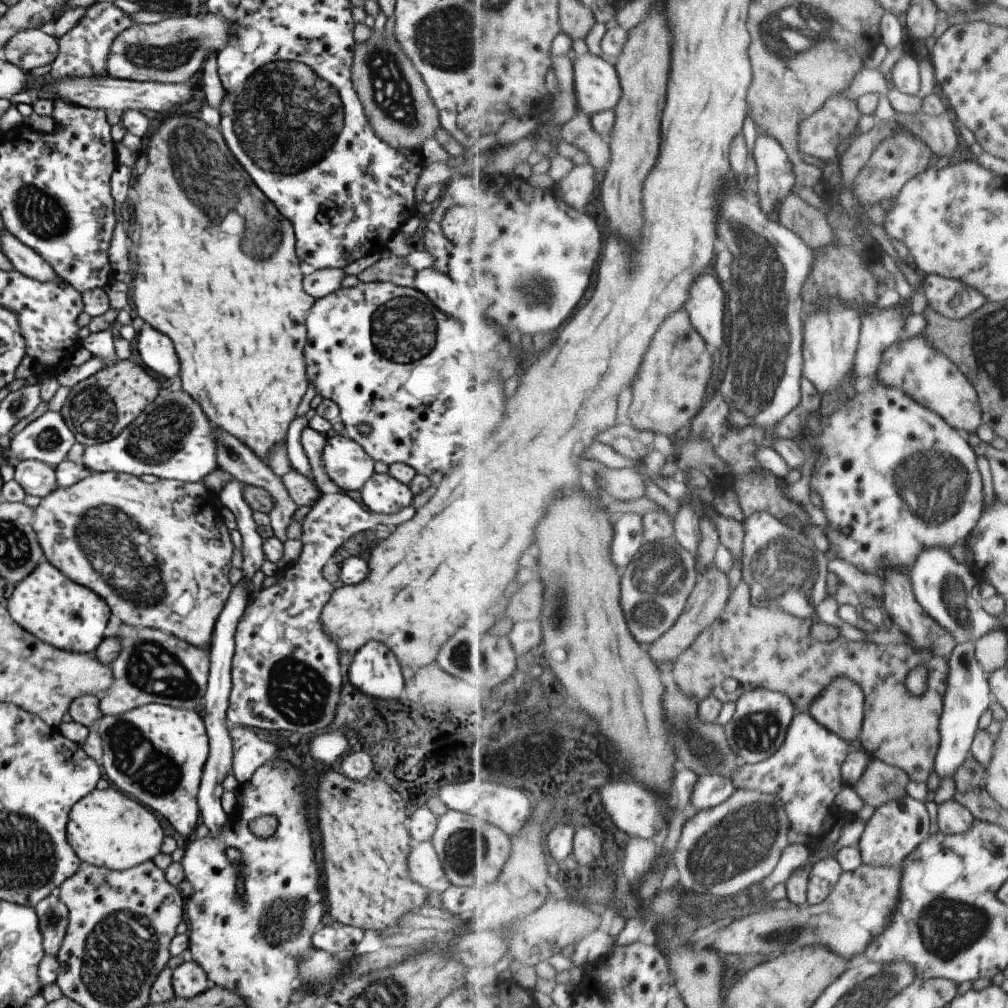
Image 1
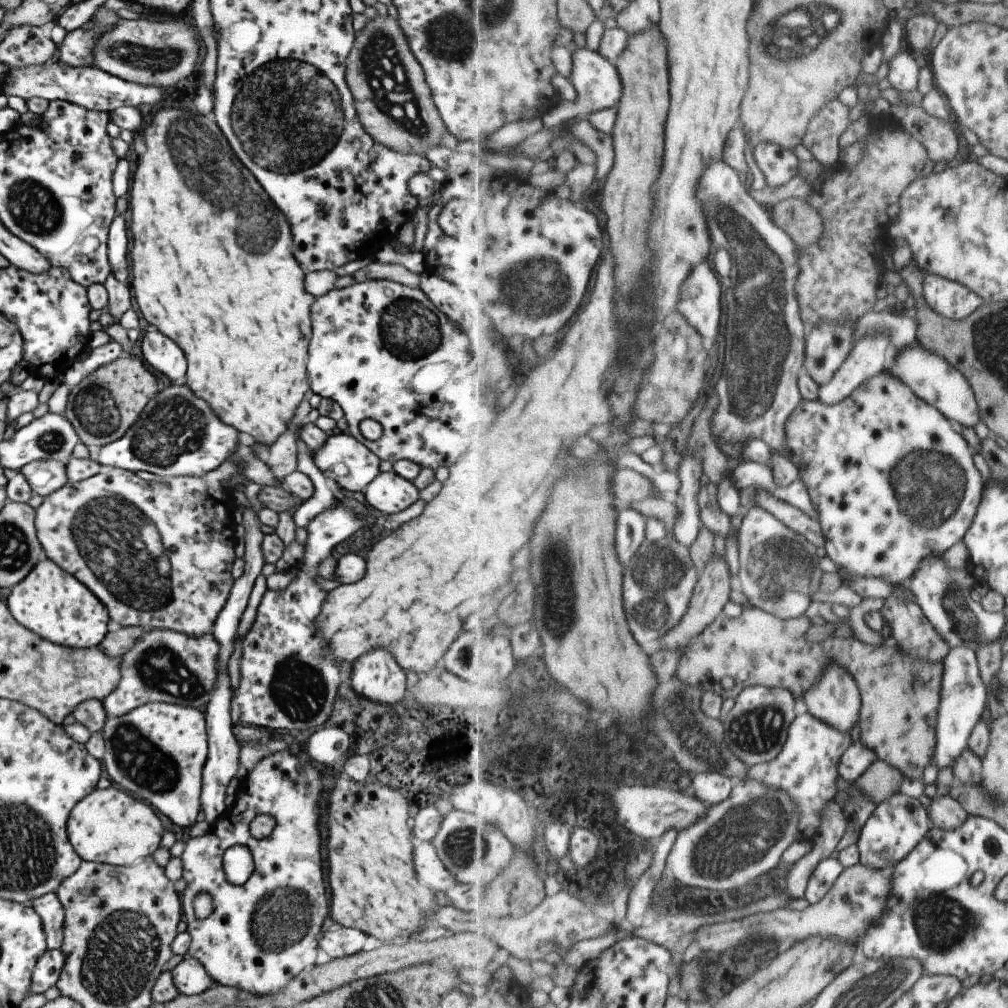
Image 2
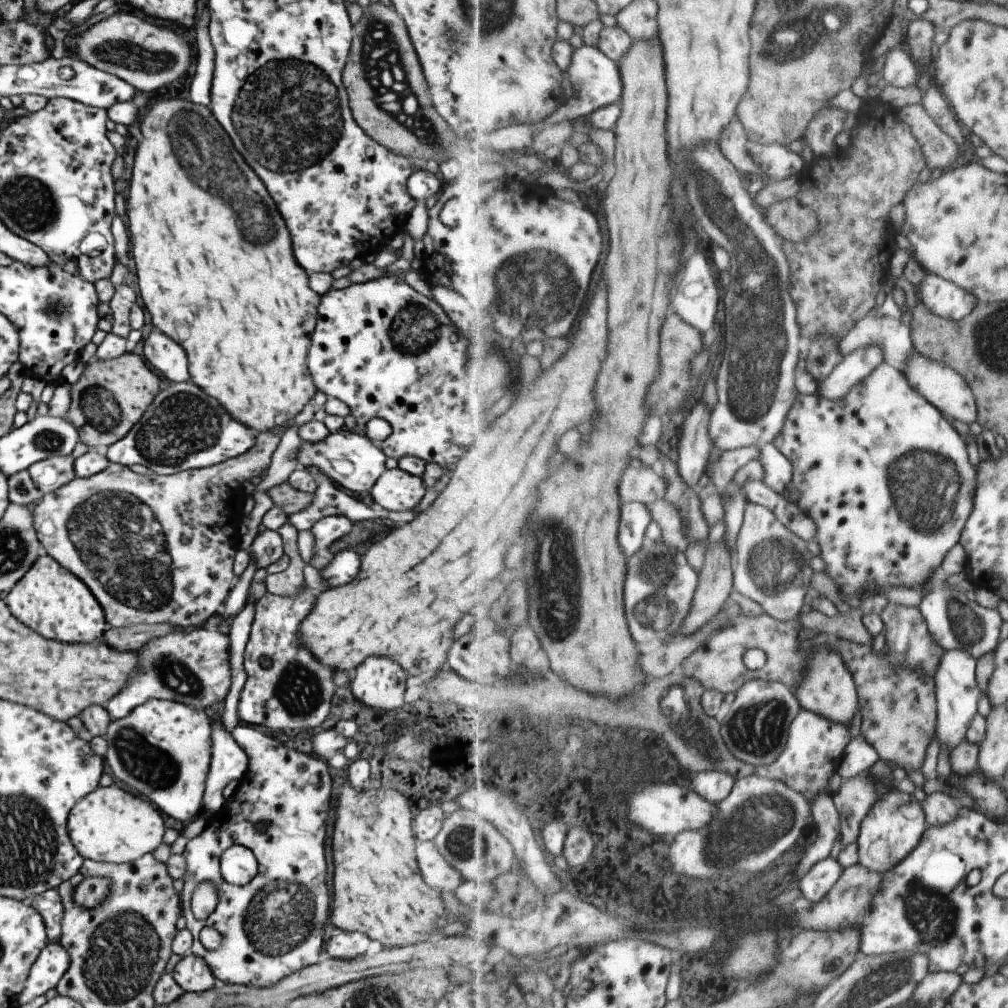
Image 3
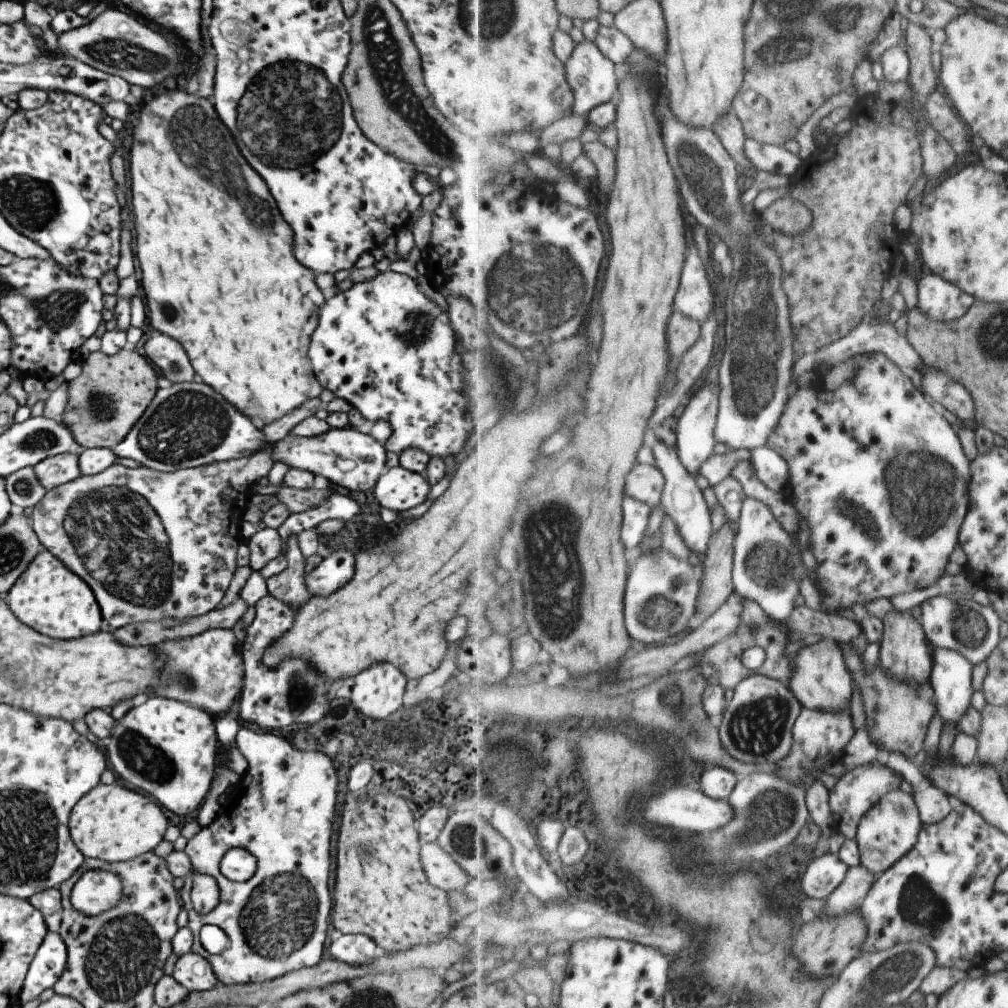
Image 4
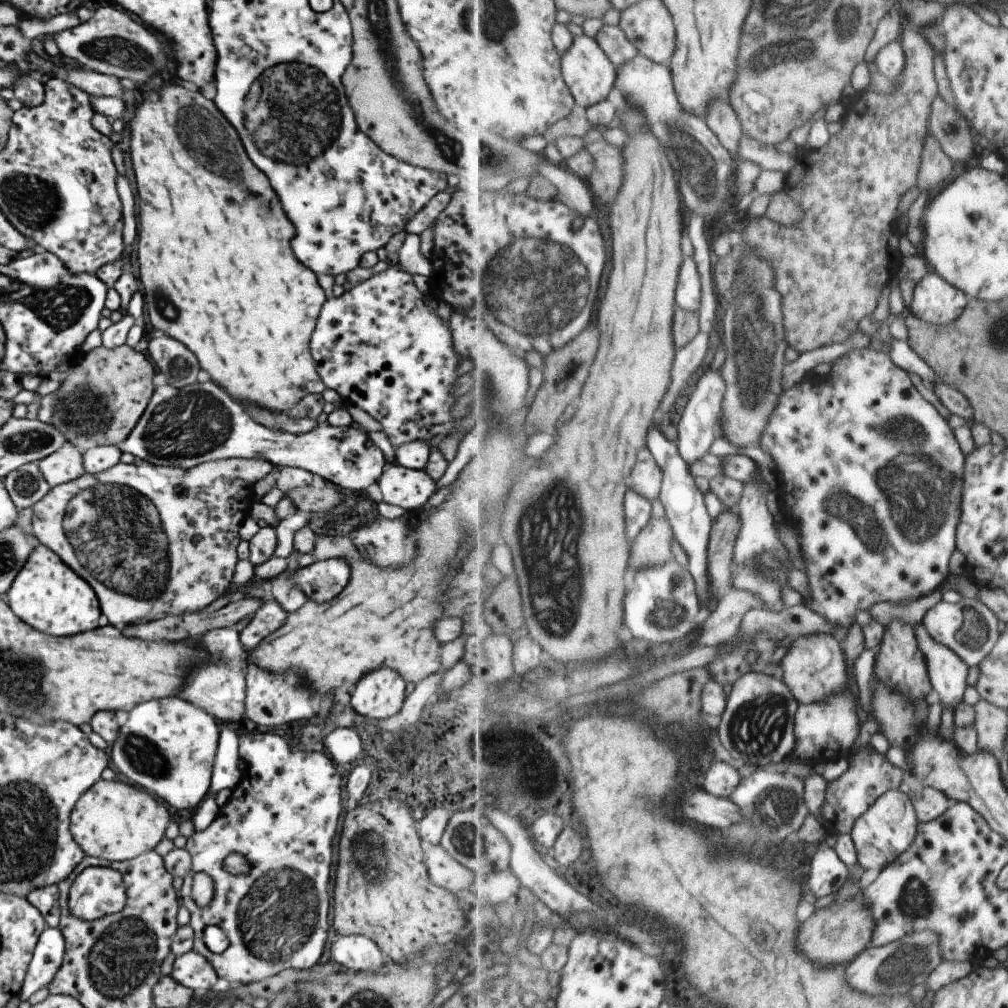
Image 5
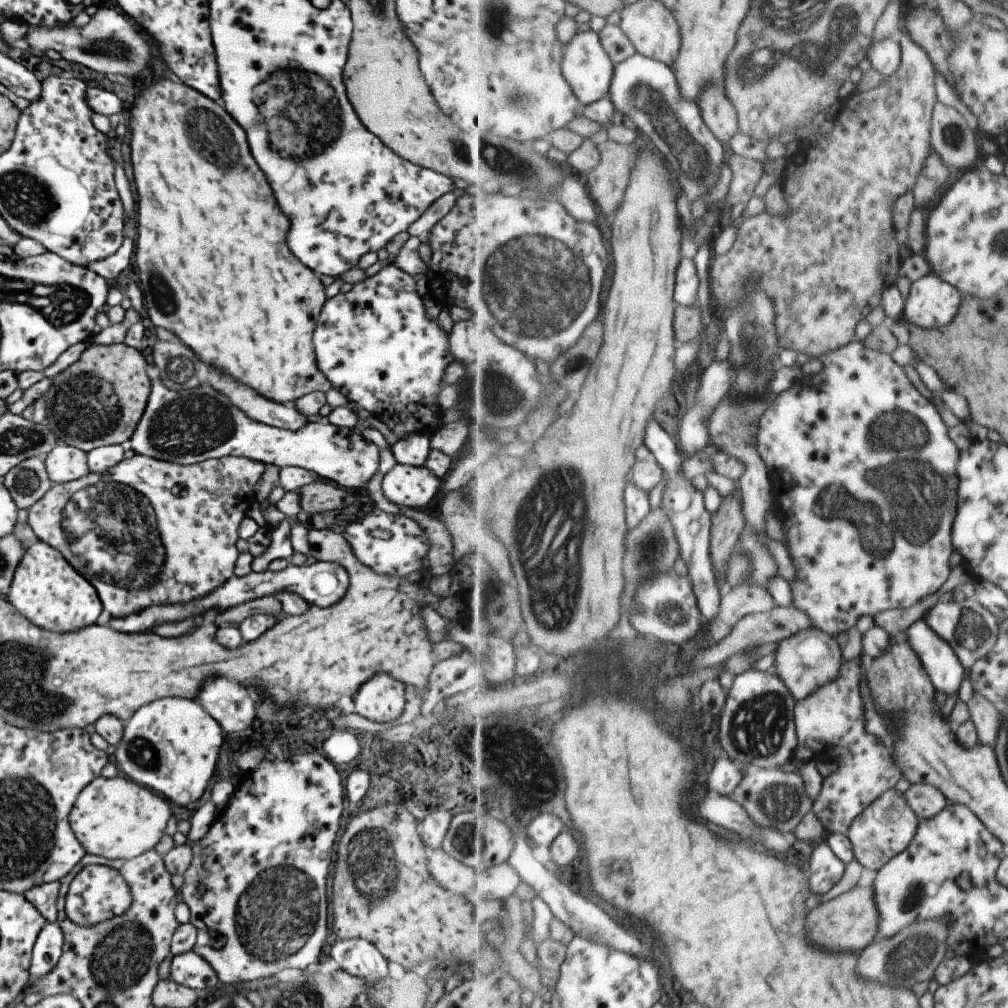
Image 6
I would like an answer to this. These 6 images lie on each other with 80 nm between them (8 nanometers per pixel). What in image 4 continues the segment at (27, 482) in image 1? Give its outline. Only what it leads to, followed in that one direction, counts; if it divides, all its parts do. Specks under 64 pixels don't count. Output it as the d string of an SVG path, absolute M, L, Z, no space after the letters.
M72 450L44 458L34 464L32 469L39 484L46 491L69 482L80 475L78 456Z

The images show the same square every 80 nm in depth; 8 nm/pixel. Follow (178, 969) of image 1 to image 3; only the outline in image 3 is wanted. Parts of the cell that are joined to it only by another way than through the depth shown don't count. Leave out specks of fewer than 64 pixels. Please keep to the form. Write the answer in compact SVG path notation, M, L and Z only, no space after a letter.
M191 952L182 956L175 964L171 976L185 993L206 991L214 985L216 979L211 974L207 963Z

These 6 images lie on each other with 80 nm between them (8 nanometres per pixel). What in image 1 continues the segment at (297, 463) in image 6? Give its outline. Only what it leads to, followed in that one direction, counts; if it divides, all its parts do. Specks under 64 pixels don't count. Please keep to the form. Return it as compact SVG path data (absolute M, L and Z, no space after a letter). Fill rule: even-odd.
M184 390L159 394L131 424L111 440L86 446L81 463L91 473L113 471L136 477L153 474L159 479L197 482L218 468L218 429L207 420L204 410ZM343 435L326 437L321 464L341 492L359 491L372 476L374 460L354 440Z

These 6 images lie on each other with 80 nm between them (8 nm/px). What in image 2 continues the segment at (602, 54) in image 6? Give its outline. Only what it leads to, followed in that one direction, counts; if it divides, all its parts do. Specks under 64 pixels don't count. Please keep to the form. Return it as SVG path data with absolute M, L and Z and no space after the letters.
M586 46L576 50L572 55L574 67L569 81L577 90L578 97L573 101L560 100L557 105L543 112L541 120L543 120L544 129L559 128L562 123L570 118L588 117L597 111L619 106L624 96L624 82L620 71L614 63L605 58L605 55Z

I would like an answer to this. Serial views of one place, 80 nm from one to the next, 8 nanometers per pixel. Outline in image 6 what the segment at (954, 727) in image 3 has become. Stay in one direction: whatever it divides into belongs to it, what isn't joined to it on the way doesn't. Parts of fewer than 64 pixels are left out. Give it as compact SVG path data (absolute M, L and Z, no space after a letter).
M925 619L915 622L907 632L936 690L945 695L958 694L967 672L951 644L931 630Z

